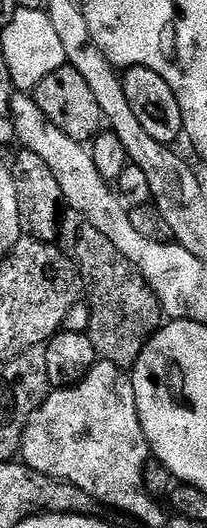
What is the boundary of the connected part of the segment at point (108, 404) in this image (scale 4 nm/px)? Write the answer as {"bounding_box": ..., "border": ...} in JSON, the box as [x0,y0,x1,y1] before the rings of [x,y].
{"bounding_box":[20,357,172,503],"border":[[[104,357],[78,383],[55,388],[25,429],[20,450],[23,462],[94,497],[116,497],[130,503],[142,493],[169,496],[172,488],[168,480],[150,481],[156,475],[153,469],[161,450],[140,413],[133,376],[123,369],[116,359]]]}

